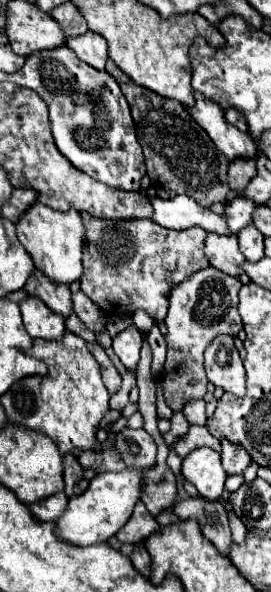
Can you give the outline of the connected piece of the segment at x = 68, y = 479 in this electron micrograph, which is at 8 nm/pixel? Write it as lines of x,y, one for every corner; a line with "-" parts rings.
64,455
64,485
66,485
66,489
64,489
64,493
68,495
68,497
72,497
74,495
74,485
80,481
84,477
84,469
82,469
82,465
78,463
78,459
76,457
72,457
72,455

